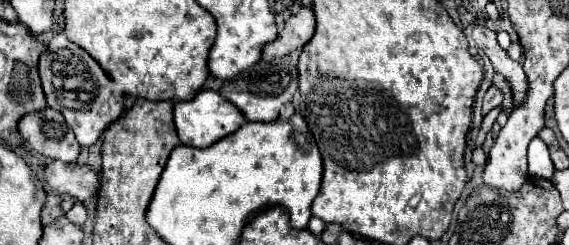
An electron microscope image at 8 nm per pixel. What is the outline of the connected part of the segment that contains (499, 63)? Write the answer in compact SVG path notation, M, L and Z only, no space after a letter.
M476 27L475 29L476 32L479 31L483 33L483 37L479 37L480 35L473 37L475 43L477 43L477 47L481 47L483 53L491 59L495 73L507 79L507 83L509 83L509 87L511 87L511 93L513 93L513 103L515 103L515 107L519 107L519 105L525 101L525 97L527 97L527 87L529 87L523 67L521 67L517 61L513 61L513 59L507 55L505 49L501 49L501 47L497 45L497 37L495 37L493 31L485 27Z

